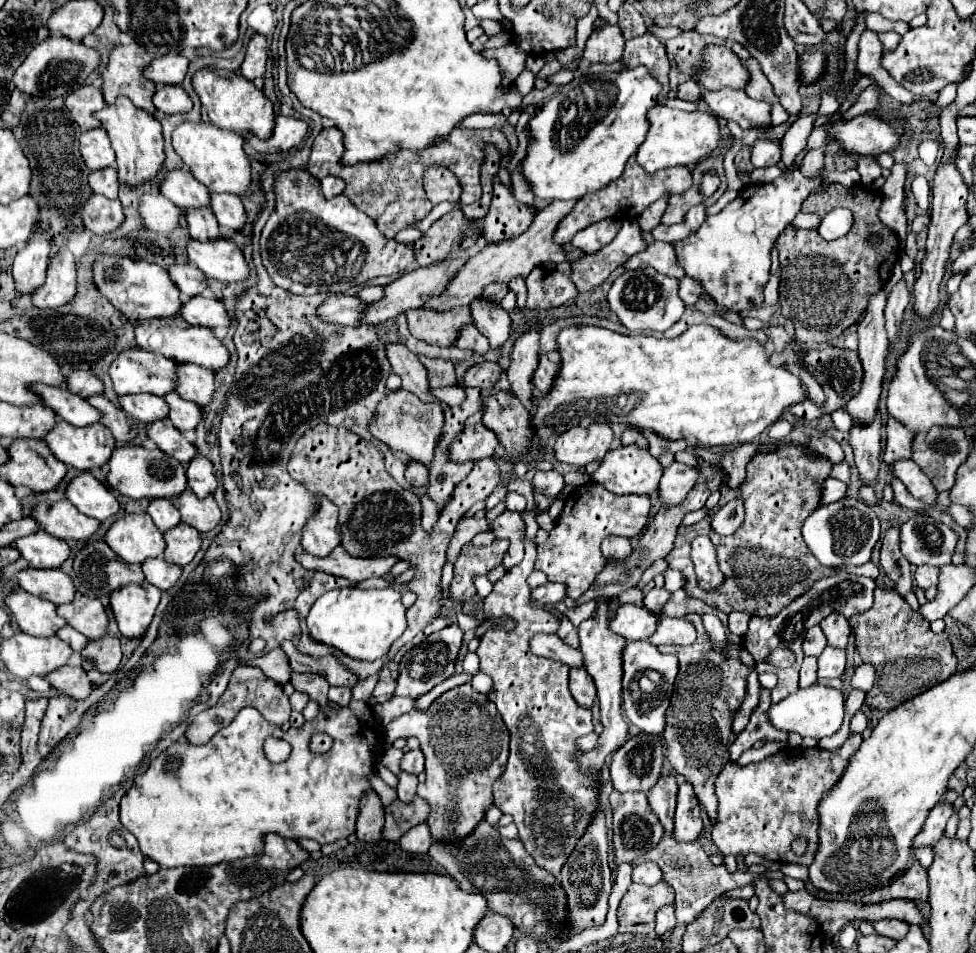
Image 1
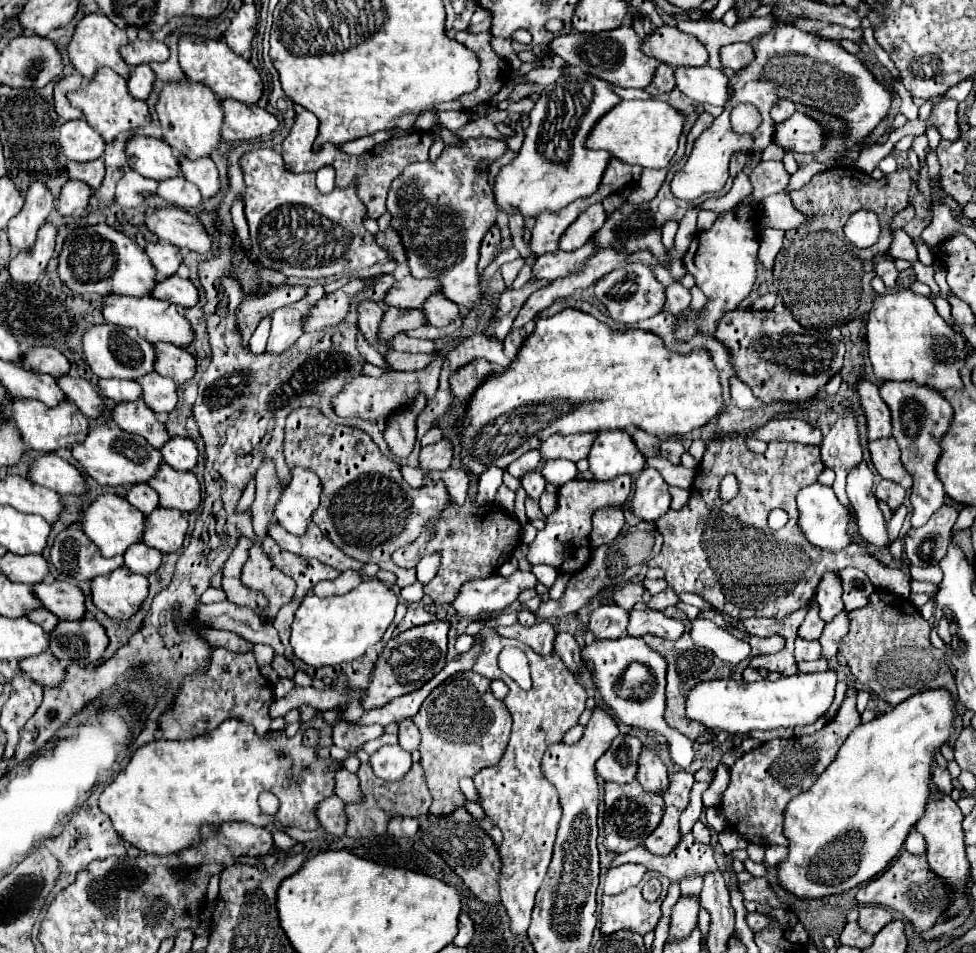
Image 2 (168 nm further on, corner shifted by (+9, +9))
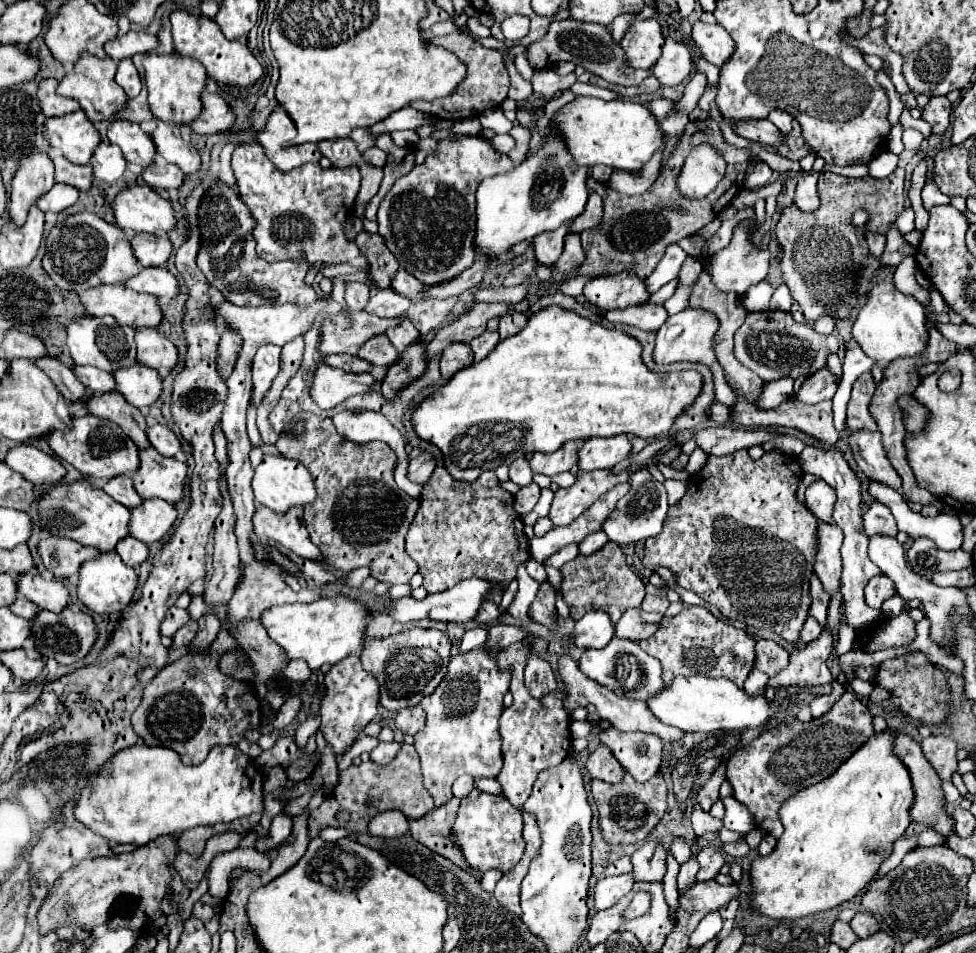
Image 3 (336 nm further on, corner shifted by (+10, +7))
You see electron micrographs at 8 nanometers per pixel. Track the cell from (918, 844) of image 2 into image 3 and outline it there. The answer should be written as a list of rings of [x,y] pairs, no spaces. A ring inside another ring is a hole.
[[[929,828],[929,830],[925,830],[925,832],[921,832],[921,834],[919,834],[919,842],[917,842],[917,846],[919,846],[919,848],[935,846],[935,844],[945,844],[945,836],[943,836],[941,832],[937,832],[937,830]]]

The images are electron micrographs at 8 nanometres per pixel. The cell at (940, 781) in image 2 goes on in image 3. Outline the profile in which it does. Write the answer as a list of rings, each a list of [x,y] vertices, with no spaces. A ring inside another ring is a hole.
[[[929,736],[921,742],[921,750],[927,756],[927,760],[937,770],[939,778],[951,778],[951,774],[957,770],[957,744],[955,740],[947,736]]]

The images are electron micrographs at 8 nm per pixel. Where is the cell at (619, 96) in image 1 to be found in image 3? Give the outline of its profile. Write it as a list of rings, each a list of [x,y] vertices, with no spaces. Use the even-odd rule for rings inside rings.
[[[545,142],[543,148],[531,154],[513,172],[485,178],[477,188],[475,210],[475,250],[495,264],[507,264],[515,258],[511,248],[523,240],[535,238],[545,230],[555,230],[565,222],[575,220],[587,202],[587,168],[573,166],[569,154],[561,146]]]

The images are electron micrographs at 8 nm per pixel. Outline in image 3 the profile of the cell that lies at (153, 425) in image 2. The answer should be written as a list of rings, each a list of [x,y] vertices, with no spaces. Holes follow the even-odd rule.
[[[105,392],[101,396],[91,396],[87,402],[89,414],[95,414],[99,418],[107,418],[115,422],[133,442],[137,448],[147,448],[151,446],[147,436],[145,436],[145,416],[141,414],[139,408],[129,406],[125,398],[121,398],[119,392]]]

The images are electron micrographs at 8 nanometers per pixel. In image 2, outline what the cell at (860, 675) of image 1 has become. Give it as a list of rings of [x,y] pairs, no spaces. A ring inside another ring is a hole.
[[[848,688],[836,718],[816,734],[804,738],[794,736],[788,740],[768,740],[756,750],[740,756],[730,766],[730,784],[718,804],[718,810],[728,822],[728,828],[736,830],[750,844],[788,846],[788,838],[782,832],[786,804],[816,782],[816,778],[834,760],[840,744],[858,724],[860,714],[856,712],[856,688]]]

